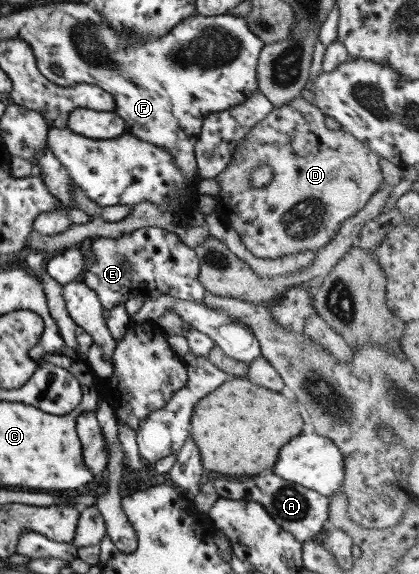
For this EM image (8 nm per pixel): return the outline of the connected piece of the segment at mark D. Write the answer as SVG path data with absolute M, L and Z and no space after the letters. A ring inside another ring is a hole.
M299 97L271 109L249 128L232 152L231 161L215 177L220 188L215 198L228 210L233 230L253 256L274 259L307 248L317 254L317 250L335 237L341 223L361 210L373 192L383 184L379 158L377 153L342 128L327 129L322 112ZM259 163L271 166L271 182L255 188L249 184L249 175Z

